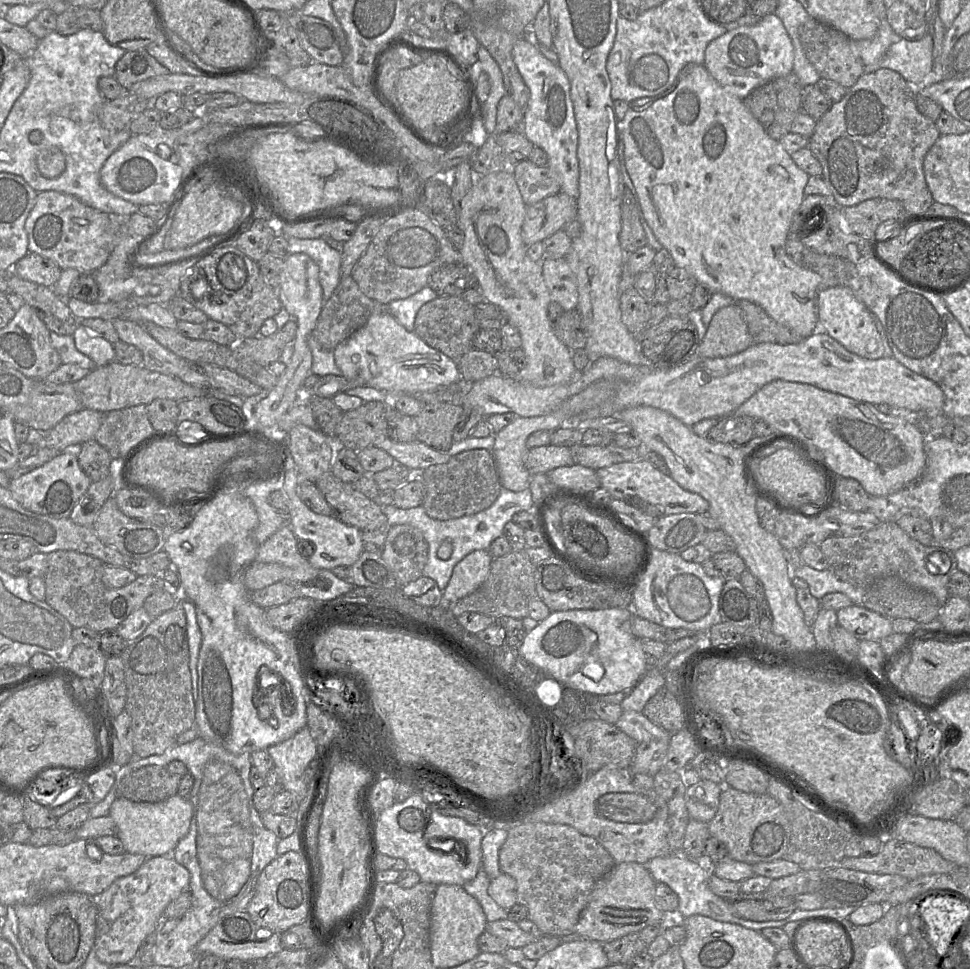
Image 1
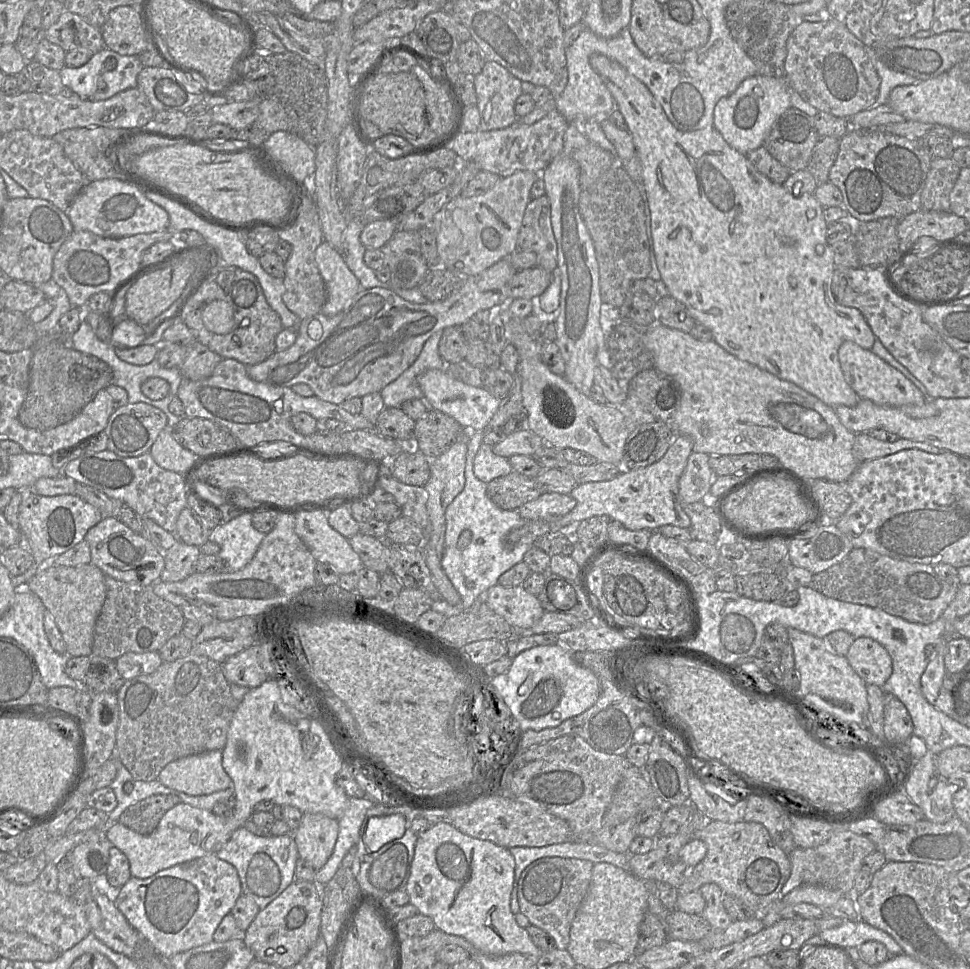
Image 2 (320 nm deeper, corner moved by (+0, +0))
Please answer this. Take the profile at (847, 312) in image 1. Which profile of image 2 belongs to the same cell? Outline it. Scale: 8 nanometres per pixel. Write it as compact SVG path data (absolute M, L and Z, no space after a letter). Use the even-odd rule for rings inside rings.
M845 341L838 349L838 358L845 381L860 399L888 407L923 405L926 402L918 387L872 350L864 349L852 341Z

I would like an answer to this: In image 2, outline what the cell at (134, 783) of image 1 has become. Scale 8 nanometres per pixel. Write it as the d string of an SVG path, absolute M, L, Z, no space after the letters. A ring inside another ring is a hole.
M155 794L126 808L119 818L119 823L142 834L150 834L158 825L163 815L182 803L181 799L171 794Z

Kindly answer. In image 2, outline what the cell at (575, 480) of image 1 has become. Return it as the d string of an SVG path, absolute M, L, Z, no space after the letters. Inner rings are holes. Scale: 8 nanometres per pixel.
M545 492L520 506L518 512L527 521L547 521L568 514L575 506L576 500L570 494Z

